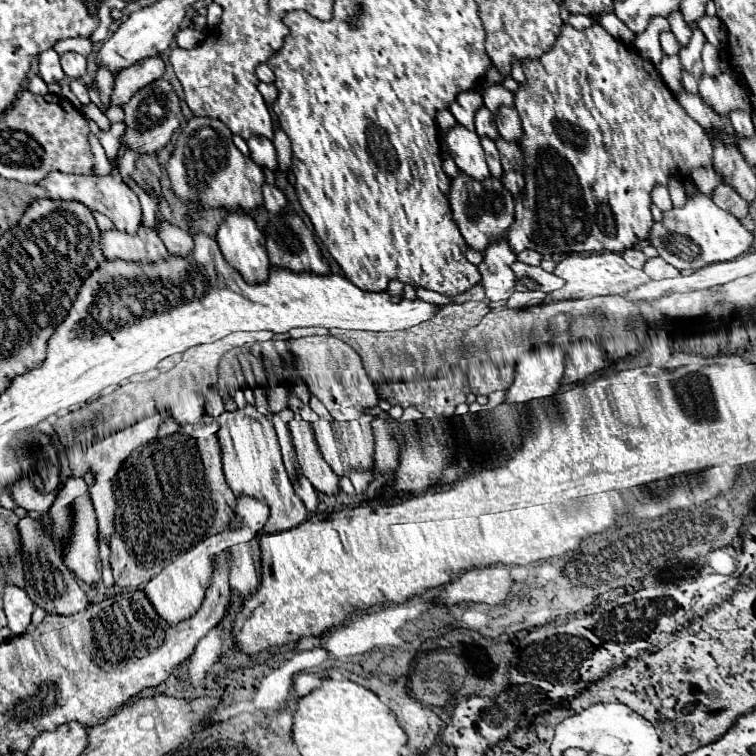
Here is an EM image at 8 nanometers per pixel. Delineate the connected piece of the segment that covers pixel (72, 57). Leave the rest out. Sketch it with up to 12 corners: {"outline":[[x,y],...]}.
{"outline":[[66,52],[60,56],[62,70],[70,78],[86,74],[86,58]]}

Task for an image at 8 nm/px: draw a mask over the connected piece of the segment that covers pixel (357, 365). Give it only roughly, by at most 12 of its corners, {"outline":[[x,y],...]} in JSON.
{"outline":[[334,336],[286,340],[334,420],[378,404],[360,356]]}

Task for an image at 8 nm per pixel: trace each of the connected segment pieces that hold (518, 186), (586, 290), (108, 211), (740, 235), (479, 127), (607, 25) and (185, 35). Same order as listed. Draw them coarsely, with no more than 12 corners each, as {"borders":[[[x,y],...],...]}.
{"borders":[[[504,172],[502,184],[516,196],[524,188],[520,172]],[[616,252],[556,264],[544,304],[628,292],[650,278]],[[124,148],[108,176],[50,172],[50,198],[78,200],[136,234],[142,210],[120,178]],[[712,198],[664,212],[648,238],[678,270],[728,262],[752,246]],[[486,106],[478,110],[476,134],[498,140],[494,114]],[[612,12],[600,14],[598,22],[620,42],[632,44],[630,32]],[[190,28],[178,30],[176,44],[180,48],[194,48],[204,34]]]}

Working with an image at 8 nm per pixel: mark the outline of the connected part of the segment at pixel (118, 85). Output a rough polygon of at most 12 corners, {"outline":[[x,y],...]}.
{"outline":[[160,58],[122,70],[112,86],[110,106],[126,106],[146,84],[164,74]]}

